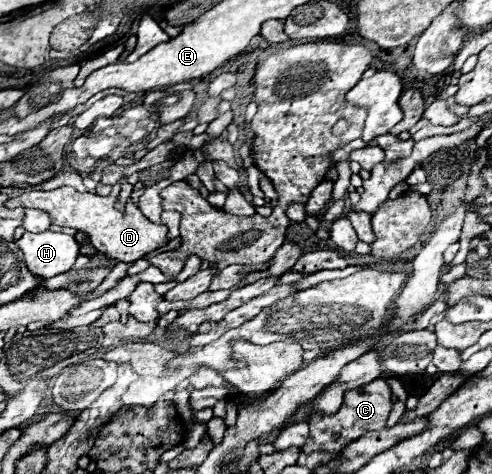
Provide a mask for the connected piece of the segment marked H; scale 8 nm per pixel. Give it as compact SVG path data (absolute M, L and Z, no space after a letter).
M24 233L16 245L24 253L26 267L44 279L72 269L78 257L78 243L66 233Z

